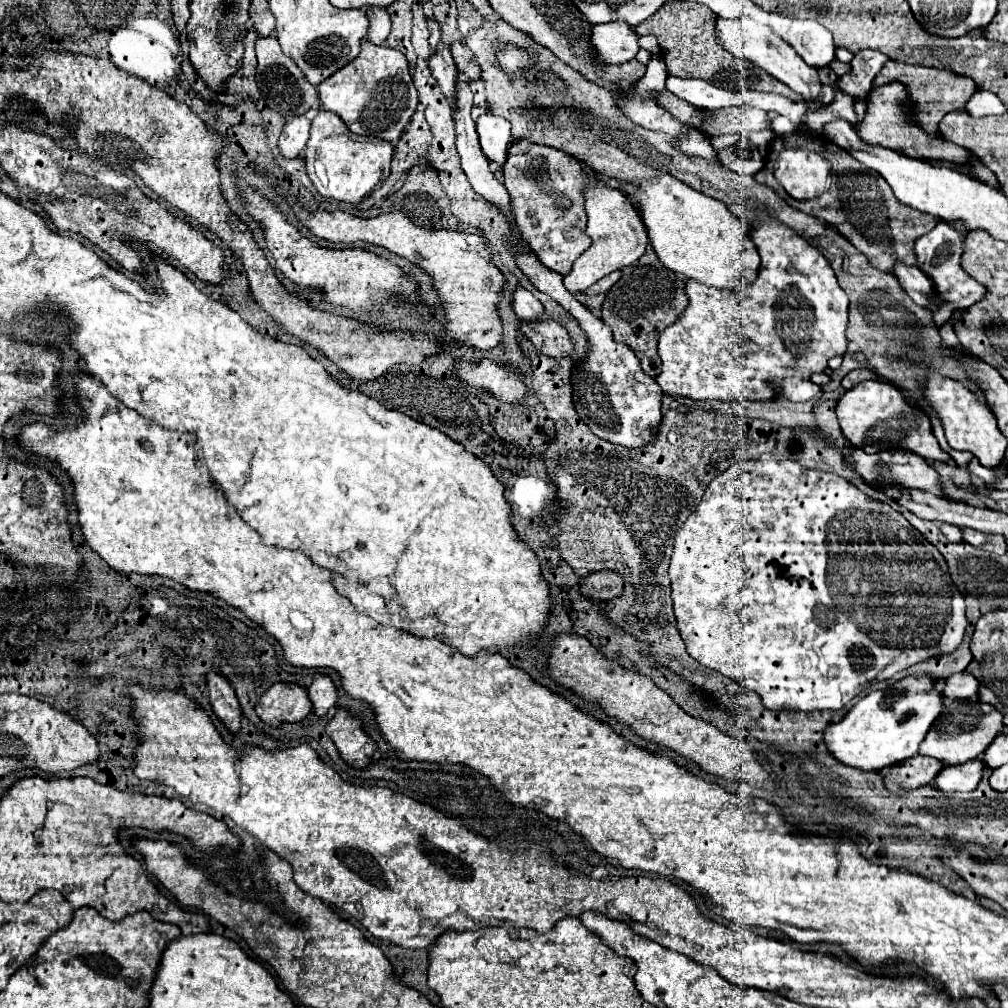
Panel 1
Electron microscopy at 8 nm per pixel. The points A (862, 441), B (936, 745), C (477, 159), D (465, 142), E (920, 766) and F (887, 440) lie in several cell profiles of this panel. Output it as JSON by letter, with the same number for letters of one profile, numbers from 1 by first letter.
{"A":1,"B":2,"C":3,"D":3,"E":4,"F":1}

